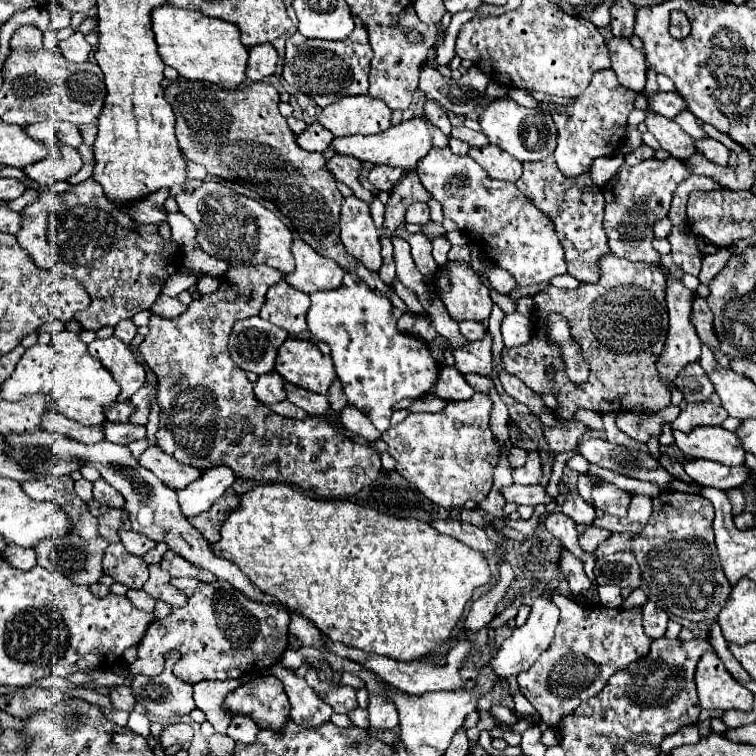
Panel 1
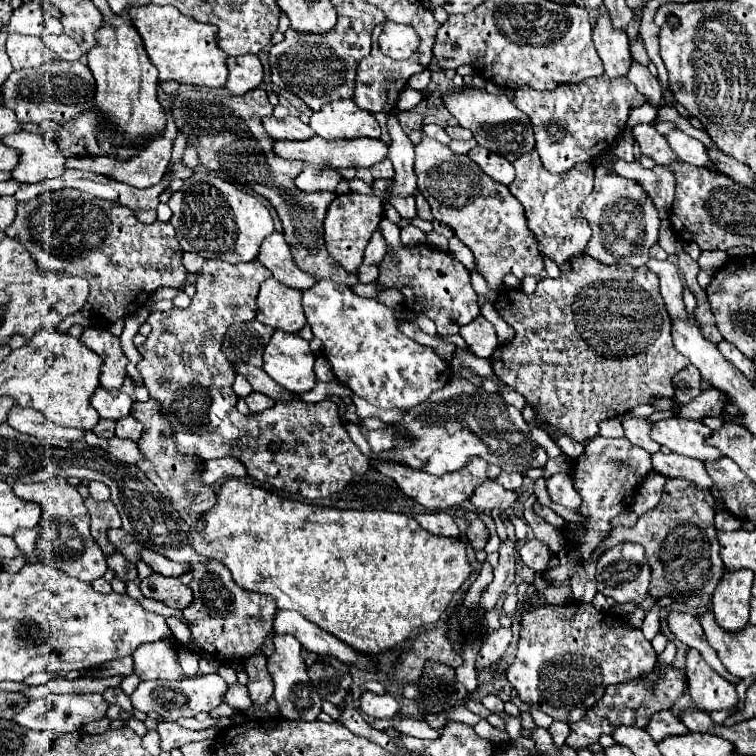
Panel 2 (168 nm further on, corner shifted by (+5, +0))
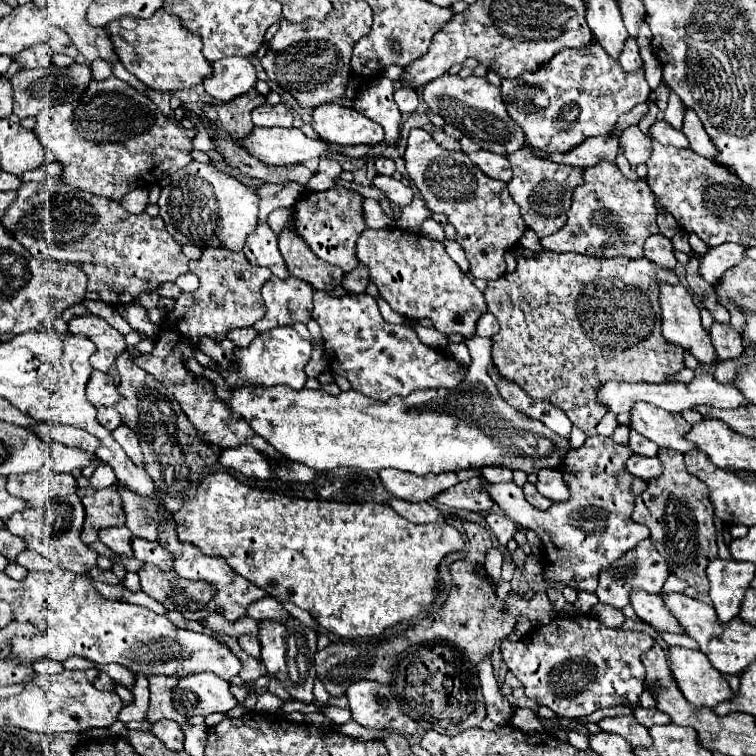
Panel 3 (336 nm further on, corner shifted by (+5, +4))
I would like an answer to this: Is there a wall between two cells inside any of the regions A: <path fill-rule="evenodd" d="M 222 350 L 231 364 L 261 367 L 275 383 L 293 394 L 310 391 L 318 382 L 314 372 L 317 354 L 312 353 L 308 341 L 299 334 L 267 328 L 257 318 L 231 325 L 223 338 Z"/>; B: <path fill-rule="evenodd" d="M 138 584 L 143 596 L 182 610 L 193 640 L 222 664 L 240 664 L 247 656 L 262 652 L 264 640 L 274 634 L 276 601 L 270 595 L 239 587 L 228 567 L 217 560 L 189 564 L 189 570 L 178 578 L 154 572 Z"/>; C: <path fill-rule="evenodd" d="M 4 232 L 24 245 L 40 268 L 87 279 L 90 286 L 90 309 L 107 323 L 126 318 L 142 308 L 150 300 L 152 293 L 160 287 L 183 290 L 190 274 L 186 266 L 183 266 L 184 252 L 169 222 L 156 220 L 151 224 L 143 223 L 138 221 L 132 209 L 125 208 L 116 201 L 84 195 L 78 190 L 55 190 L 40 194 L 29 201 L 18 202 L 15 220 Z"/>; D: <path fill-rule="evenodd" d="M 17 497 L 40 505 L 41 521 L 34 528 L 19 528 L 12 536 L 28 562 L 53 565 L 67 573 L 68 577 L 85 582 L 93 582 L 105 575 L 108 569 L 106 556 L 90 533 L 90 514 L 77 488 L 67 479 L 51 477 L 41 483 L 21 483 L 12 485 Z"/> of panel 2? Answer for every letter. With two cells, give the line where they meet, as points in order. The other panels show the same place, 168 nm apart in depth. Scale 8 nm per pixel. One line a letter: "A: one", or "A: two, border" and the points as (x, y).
A: two, border (274, 330), (262, 351), (261, 366)
B: two, border (178, 577), (193, 594), (191, 602), (182, 610)
C: one
D: one

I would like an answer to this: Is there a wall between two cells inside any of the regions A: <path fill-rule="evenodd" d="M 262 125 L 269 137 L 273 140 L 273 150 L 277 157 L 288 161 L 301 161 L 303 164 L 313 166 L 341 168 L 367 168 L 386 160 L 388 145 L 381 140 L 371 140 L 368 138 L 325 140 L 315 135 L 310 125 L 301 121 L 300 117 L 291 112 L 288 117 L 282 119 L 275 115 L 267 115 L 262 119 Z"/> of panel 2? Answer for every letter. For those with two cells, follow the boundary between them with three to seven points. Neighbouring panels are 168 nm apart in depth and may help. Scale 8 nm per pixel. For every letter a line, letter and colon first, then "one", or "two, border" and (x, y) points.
A: two, border (314, 135), (303, 140), (274, 139)

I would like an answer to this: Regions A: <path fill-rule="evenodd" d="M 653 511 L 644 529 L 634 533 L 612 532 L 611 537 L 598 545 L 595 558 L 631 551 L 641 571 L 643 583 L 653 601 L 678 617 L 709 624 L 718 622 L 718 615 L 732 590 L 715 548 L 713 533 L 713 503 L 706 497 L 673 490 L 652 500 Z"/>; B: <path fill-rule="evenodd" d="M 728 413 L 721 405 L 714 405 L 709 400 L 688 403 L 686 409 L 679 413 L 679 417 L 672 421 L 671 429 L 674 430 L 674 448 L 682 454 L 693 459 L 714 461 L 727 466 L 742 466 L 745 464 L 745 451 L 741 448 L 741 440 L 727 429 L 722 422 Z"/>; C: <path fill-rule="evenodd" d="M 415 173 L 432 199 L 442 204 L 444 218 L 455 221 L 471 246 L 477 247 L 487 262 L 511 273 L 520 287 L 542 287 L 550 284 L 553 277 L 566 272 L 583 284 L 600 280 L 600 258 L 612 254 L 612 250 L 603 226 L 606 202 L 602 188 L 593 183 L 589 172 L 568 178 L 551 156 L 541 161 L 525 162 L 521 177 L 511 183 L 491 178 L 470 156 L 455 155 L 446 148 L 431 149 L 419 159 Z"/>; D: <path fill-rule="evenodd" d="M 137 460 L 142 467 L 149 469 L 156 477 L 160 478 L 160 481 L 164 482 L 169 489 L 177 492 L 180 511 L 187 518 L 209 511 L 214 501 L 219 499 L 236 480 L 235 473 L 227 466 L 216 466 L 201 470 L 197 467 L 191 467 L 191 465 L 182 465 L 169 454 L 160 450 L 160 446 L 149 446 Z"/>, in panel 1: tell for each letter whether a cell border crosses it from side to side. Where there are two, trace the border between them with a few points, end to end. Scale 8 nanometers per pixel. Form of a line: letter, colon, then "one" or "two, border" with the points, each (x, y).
A: one
B: two, border (720, 426), (699, 425), (688, 431), (674, 430)
C: two, border (515, 183), (551, 221), (563, 249), (567, 271)
D: two, border (203, 470), (200, 476), (177, 492)

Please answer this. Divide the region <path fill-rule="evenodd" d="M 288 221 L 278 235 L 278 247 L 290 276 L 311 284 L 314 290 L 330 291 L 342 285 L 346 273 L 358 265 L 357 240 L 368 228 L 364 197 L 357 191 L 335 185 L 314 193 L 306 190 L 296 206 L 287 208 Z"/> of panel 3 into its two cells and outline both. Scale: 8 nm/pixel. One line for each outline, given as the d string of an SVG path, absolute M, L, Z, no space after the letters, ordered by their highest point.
M335 185L325 191L314 193L306 190L296 203L296 231L310 245L319 259L350 273L358 265L357 240L368 228L364 215L364 197L357 191Z
M296 206L287 208L288 221L278 235L278 247L290 276L311 284L314 290L330 291L342 285L346 273L336 265L326 263L313 253L310 245L297 233Z

